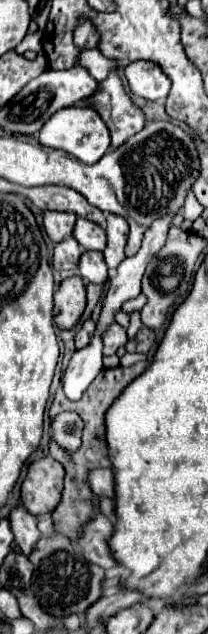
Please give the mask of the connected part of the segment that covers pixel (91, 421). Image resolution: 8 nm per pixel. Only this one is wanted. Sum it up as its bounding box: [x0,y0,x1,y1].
[50,362,148,544]

